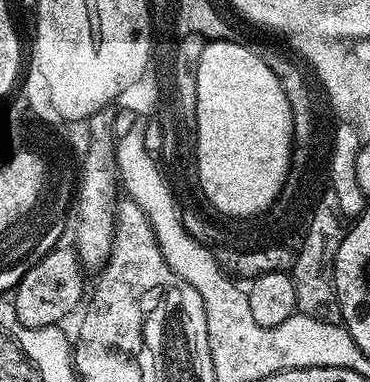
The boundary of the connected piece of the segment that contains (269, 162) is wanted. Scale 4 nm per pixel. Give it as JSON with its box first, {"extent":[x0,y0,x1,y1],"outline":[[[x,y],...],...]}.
{"extent":[195,40,295,219],"outline":[[[240,40],[210,41],[206,44],[202,53],[202,59],[198,64],[197,73],[197,112],[195,123],[197,123],[197,141],[195,137],[195,148],[197,150],[197,170],[199,171],[199,183],[219,211],[223,211],[230,219],[238,217],[254,217],[256,213],[261,213],[268,209],[277,196],[281,194],[285,179],[289,173],[290,153],[293,151],[293,141],[295,138],[295,116],[288,105],[287,95],[281,85],[280,78],[270,65],[268,60],[263,59],[257,53],[252,53],[245,45],[240,45]]]}

